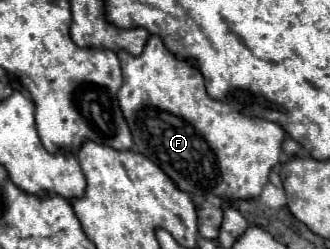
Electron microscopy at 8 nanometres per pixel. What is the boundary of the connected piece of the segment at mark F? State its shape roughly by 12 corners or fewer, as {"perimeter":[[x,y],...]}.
{"perimeter":[[159,35],[117,51],[135,149],[189,195],[261,195],[281,125]]}

